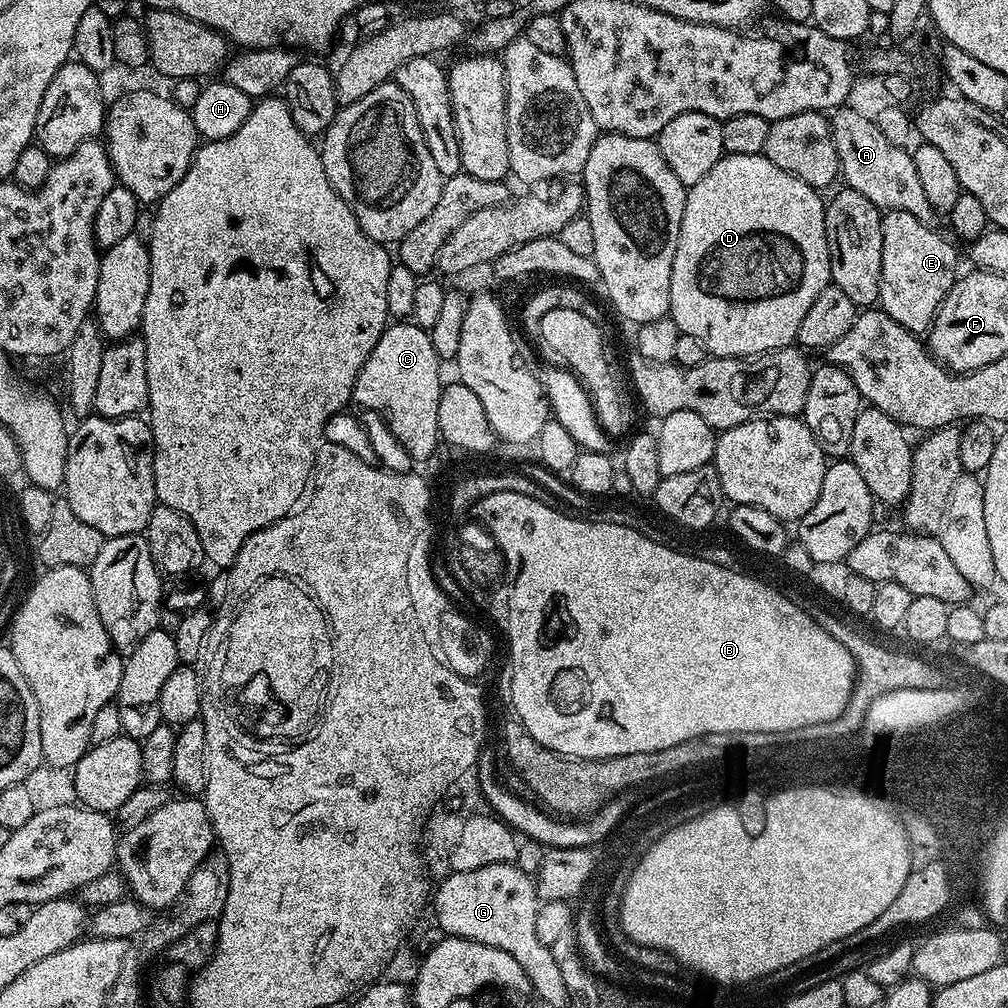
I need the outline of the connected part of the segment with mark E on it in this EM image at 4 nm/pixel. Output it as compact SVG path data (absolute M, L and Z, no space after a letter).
M885 211L882 216L882 278L878 304L898 326L917 334L927 333L932 327L940 303L958 279L953 241L947 235L939 236L936 230L918 222L914 214Z

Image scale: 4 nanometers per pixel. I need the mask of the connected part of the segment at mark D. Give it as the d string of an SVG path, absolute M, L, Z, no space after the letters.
M762 154L758 156L721 155L720 161L697 184L687 189L687 194L670 278L670 319L680 327L683 335L698 338L698 342L702 342L704 349L713 357L761 356L763 352L773 352L779 348L789 347L796 339L798 326L802 326L802 318L806 315L806 310L810 310L814 298L822 294L822 290L828 287L832 279L828 239L824 225L825 197L820 197L823 195L806 182L802 182L802 178L774 166L774 162L770 162Z

